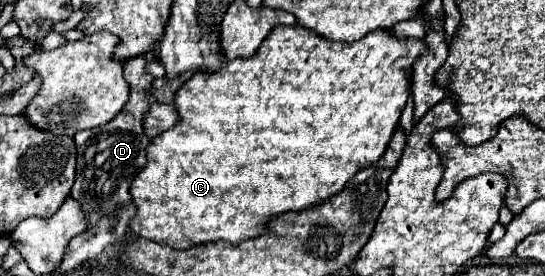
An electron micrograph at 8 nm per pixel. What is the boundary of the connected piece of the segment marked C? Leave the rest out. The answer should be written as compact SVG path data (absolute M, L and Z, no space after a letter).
M278 26L266 36L266 40L260 44L254 56L250 58L236 58L226 64L226 68L218 72L196 72L188 82L184 82L174 100L174 108L178 112L178 122L174 128L162 132L162 136L156 136L150 140L146 166L134 176L130 184L132 202L136 206L136 214L130 220L130 232L134 236L154 240L160 244L168 244L178 250L186 250L198 244L208 244L216 240L226 240L232 244L250 240L254 236L260 236L266 232L270 218L280 216L284 212L296 212L310 208L314 204L320 204L334 196L334 192L340 192L344 184L366 164L378 162L378 158L384 154L390 136L396 130L396 124L400 120L400 114L406 106L408 94L410 94L410 68L414 60L426 50L424 40L398 40L388 30L374 30L368 32L362 40L356 42L330 42L312 30L306 30L302 26Z

